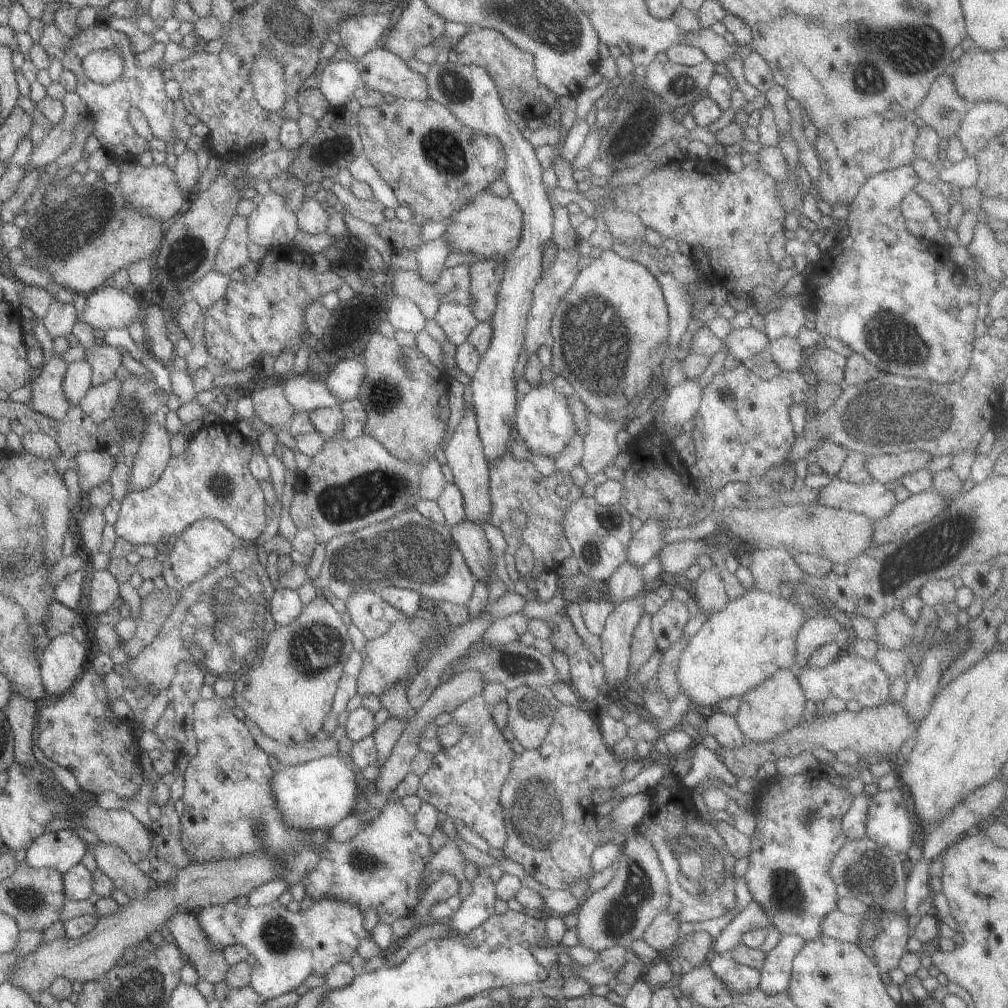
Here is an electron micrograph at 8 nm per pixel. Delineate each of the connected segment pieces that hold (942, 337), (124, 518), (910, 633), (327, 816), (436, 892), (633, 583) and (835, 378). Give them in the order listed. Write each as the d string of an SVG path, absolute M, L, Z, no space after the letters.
M909 165L882 171L865 180L853 198L891 198L891 226L875 222L867 228L853 226L849 235L842 233L836 244L810 264L811 270L804 276L804 285L809 308L815 314L814 330L821 338L833 337L841 341L852 353L860 353L883 372L917 376L939 384L959 380L969 367L980 291L970 288L962 269L950 261L947 246L939 240L922 239L907 233L907 222L900 216L897 204L918 183Z
M217 420L213 424L203 425L190 436L181 454L169 458L165 469L154 483L146 488L125 494L120 501L118 518L112 525L115 535L131 545L150 544L155 547L165 536L173 539L193 522L210 519L220 523L241 541L259 542L268 534L268 524L263 511L264 494L247 467L253 451L257 451L256 444L249 444L249 441L238 434L233 424Z
M899 609L883 614L874 623L875 643L887 649L911 646L915 643L914 623Z
M343 756L318 757L297 765L277 763L269 778L268 788L282 824L299 831L316 827L330 830L355 810L352 807L359 795L355 773L346 766Z
M441 871L440 873L439 878L433 880L425 888L422 898L417 902L417 906L412 911L411 917L413 918L415 926L419 922L422 925L426 924L426 913L431 905L457 894L458 881L449 872Z
M626 561L615 568L605 580L608 602L615 606L641 593L647 585L640 575L641 568L628 564Z
M821 344L810 350L806 356L808 360L805 364L817 381L842 385L846 358Z

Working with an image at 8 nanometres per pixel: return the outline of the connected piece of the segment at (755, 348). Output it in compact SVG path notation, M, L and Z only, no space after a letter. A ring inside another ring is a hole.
M750 326L749 328L732 329L722 342L725 342L727 354L741 362L760 354L767 347L769 340L764 332Z

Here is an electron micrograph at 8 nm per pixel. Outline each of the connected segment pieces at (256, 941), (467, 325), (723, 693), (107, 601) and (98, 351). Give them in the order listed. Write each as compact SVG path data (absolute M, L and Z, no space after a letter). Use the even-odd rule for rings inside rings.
M327 895L313 900L307 910L297 912L289 912L276 901L257 907L237 906L230 901L202 907L194 914L197 927L213 951L240 945L248 953L252 962L248 986L265 1001L296 990L311 974L325 976L335 964L347 963L361 940L370 939L370 932L363 929L360 910L348 901Z
M441 303L432 320L441 328L446 340L455 347L466 341L477 322L469 307L458 303Z
M750 587L743 596L728 600L718 612L709 615L701 628L687 638L676 667L676 684L691 706L714 706L723 700L737 697L745 690L758 686L763 680L782 669L792 669L794 664L795 638L803 625L804 613L797 603L779 595L765 593Z
M94 570L89 592L89 606L97 616L106 612L112 607L113 602L118 598L118 586L115 578L105 570Z
M93 345L84 350L84 360L90 365L90 384L92 386L104 384L116 375L121 363L119 348L112 345Z

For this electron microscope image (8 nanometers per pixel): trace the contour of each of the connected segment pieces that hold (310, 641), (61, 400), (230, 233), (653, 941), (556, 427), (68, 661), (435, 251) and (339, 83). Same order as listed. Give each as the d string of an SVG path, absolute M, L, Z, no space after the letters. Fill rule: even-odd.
M315 597L287 625L277 625L266 636L259 650L255 666L234 681L231 698L265 736L283 745L302 744L321 729L322 721L330 710L332 699L340 680L343 664L353 651L346 632L345 616L337 613L322 597Z
M54 355L45 362L39 376L31 383L31 400L26 403L31 410L49 419L61 419L66 416L70 405L60 388L66 366L61 357Z
M234 214L228 223L225 235L216 249L213 271L231 274L249 261L248 235L246 232L246 218Z
M660 911L645 928L640 939L651 947L651 950L657 956L662 956L678 942L679 924L671 914L666 911Z
M543 382L540 385L531 385L531 388L516 400L513 427L513 433L527 446L529 453L545 457L558 454L575 434L567 398L558 393L551 383Z
M71 633L55 636L38 659L41 687L46 695L63 695L88 664L86 644L79 644Z
M443 236L422 243L414 251L418 277L425 283L433 284L440 276L443 262L450 252L447 240Z
M336 56L321 70L316 88L330 107L341 107L349 102L352 92L358 87L362 87L362 83L354 60L346 56Z

